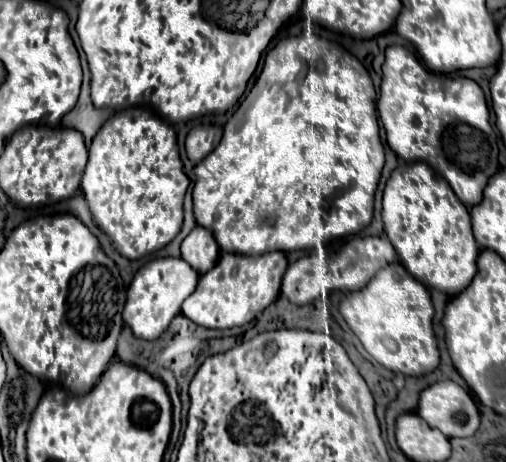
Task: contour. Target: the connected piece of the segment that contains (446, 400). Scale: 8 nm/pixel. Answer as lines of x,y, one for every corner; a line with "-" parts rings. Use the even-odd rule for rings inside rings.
441,380
441,382
435,382
435,384
427,386
419,394
417,414
429,426
439,428
447,438
455,438
455,436
467,438
467,436
473,436
479,428
479,410
477,410
477,404
475,404
473,396
453,380

